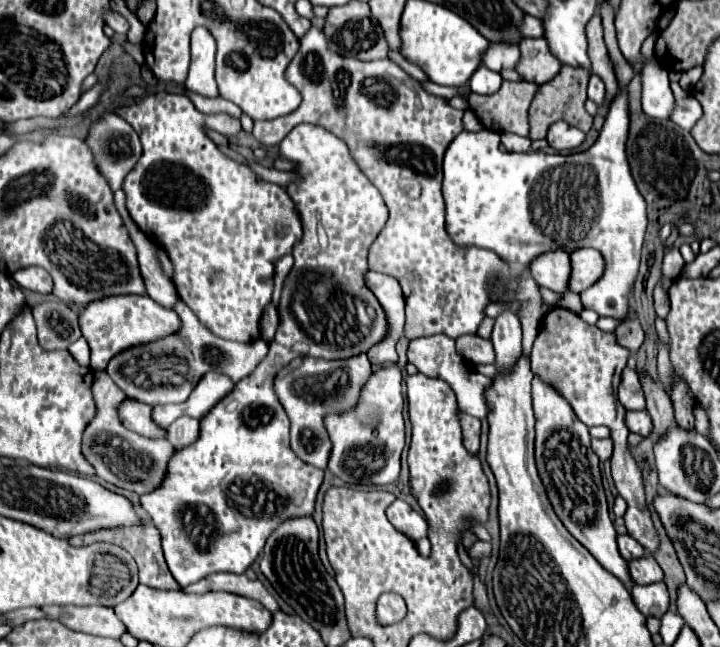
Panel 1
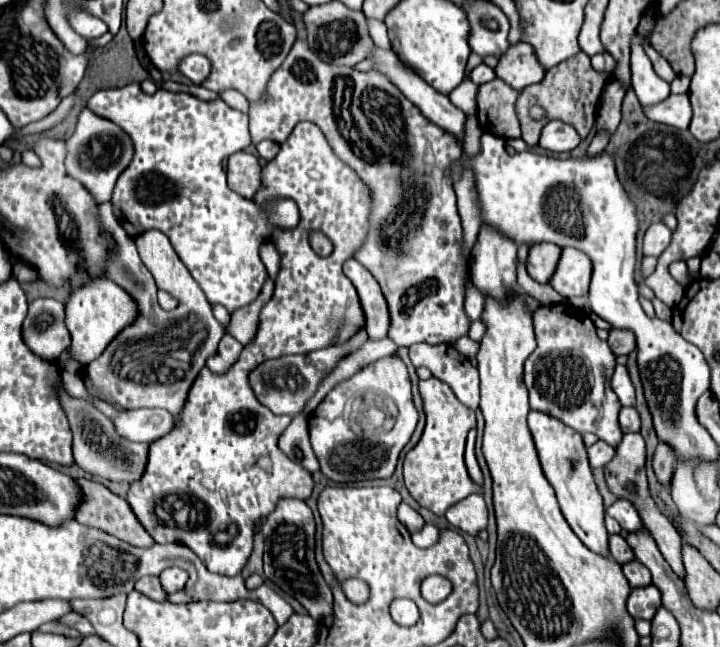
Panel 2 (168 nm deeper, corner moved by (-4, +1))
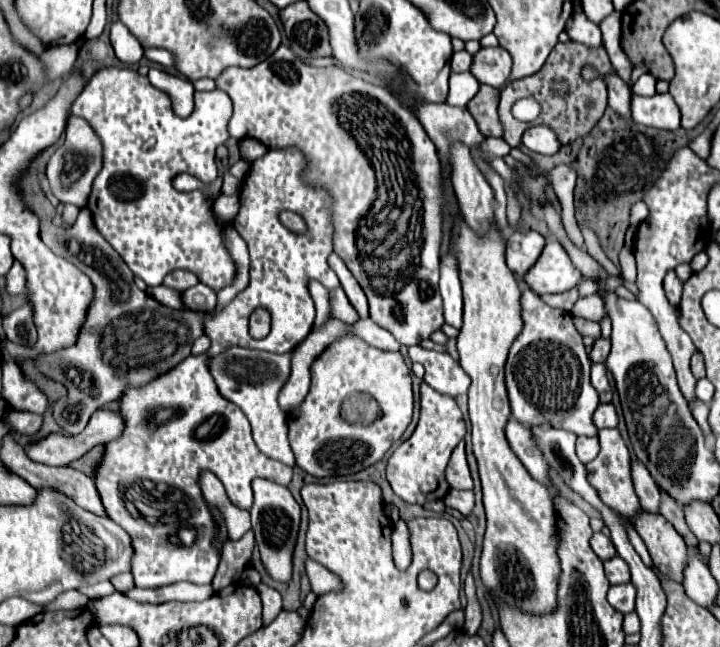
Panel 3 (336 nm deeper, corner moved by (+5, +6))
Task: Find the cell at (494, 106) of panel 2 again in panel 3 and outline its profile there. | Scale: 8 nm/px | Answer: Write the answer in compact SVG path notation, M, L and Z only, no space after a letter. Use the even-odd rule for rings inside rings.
M481 86L481 90L473 96L473 100L467 104L467 110L475 118L481 134L485 138L489 136L501 136L503 128L497 116L497 90L491 86Z

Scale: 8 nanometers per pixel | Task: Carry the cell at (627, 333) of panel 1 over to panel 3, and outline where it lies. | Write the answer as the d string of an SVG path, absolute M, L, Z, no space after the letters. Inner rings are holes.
M599 338L591 348L591 354L589 354L591 362L605 362L609 356L609 348L611 348L611 342L605 338Z

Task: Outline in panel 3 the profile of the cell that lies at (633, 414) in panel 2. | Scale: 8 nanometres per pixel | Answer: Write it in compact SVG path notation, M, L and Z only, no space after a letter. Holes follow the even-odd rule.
M599 404L593 412L593 424L597 428L615 428L617 426L617 412L613 404Z

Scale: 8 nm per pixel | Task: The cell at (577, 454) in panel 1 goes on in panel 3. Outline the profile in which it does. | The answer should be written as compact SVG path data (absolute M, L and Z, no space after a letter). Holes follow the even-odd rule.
M511 418L511 420L507 422L507 426L505 426L505 438L507 438L509 448L513 450L513 454L517 454L517 458L519 458L521 464L525 466L525 470L527 470L535 480L539 480L543 486L547 486L547 488L555 494L555 490L551 488L551 484L549 484L549 480L547 480L549 466L547 466L547 462L543 460L541 452L537 450L529 426L523 426L521 422L517 422L515 418Z

